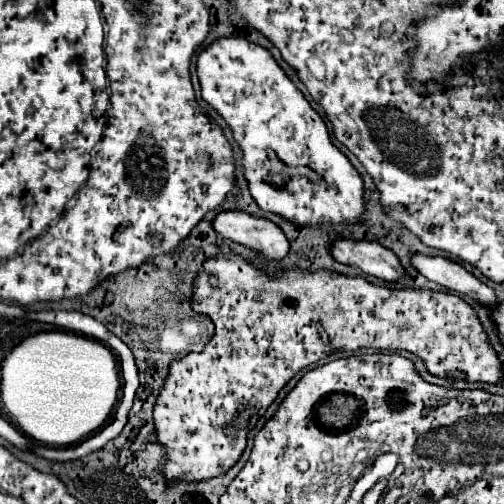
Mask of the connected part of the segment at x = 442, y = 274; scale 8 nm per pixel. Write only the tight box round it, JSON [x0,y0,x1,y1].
[412,254,500,308]

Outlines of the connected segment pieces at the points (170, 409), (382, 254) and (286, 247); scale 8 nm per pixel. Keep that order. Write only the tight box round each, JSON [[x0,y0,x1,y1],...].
[[154,254,500,480],[332,240,406,282],[214,212,290,262]]

